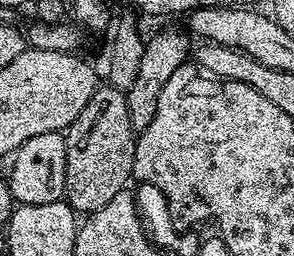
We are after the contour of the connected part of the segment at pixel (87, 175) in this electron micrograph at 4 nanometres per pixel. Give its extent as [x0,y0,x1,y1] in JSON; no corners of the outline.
[64,85,138,213]

